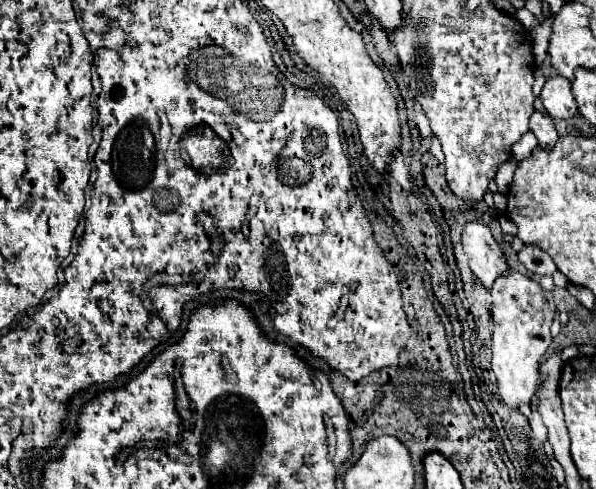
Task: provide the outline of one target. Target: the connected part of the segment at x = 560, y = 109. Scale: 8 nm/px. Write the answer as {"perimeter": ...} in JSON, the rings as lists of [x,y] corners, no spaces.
{"perimeter":[[[555,76],[545,82],[541,100],[553,118],[571,118],[577,114],[577,104],[571,94],[571,80],[565,80],[563,76]]]}

